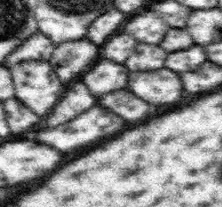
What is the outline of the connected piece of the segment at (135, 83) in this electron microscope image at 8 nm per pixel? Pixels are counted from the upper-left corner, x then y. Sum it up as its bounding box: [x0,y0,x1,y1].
[128,70,180,104]

